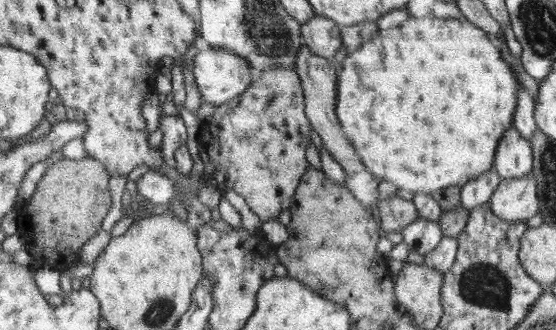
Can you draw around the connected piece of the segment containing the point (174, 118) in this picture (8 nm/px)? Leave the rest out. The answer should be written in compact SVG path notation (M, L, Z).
M178 115L161 116L159 123L158 127L162 133L160 146L164 153L164 161L166 161L164 164L169 168L176 169L176 150L188 139L186 123Z

